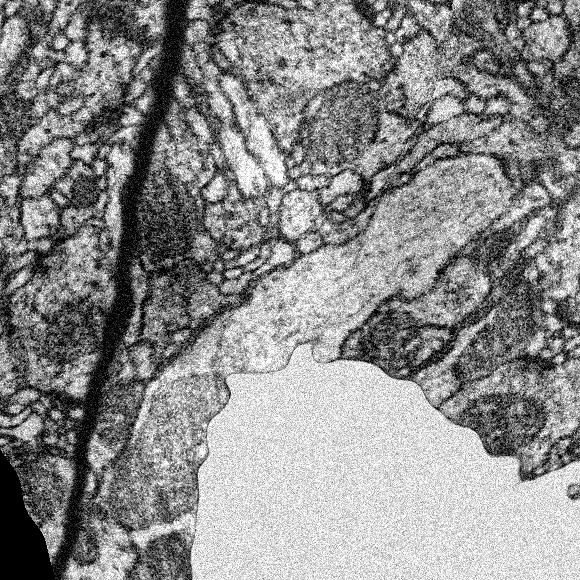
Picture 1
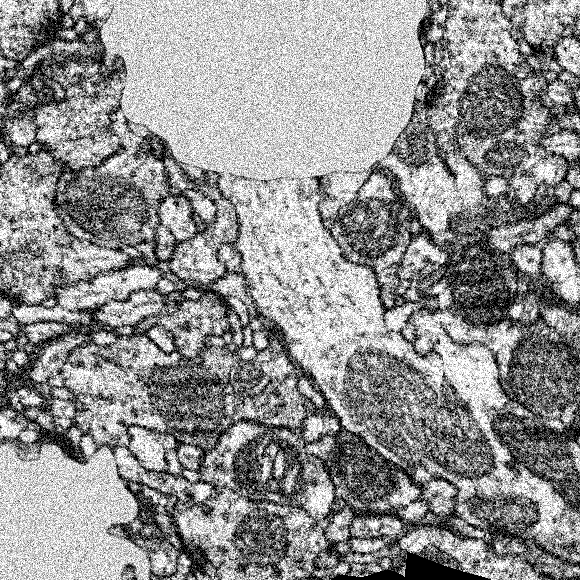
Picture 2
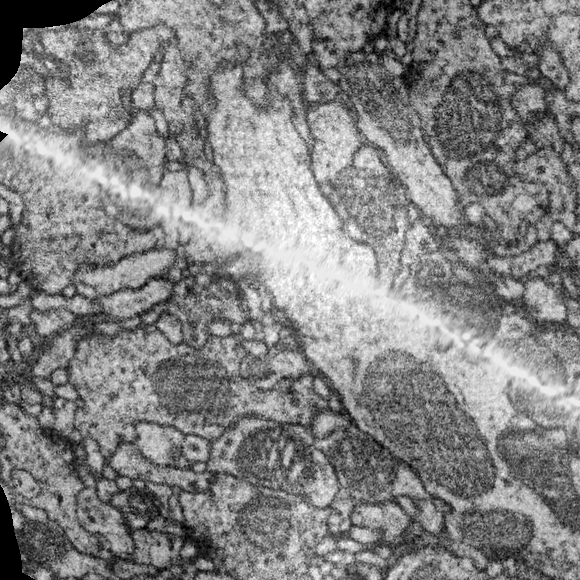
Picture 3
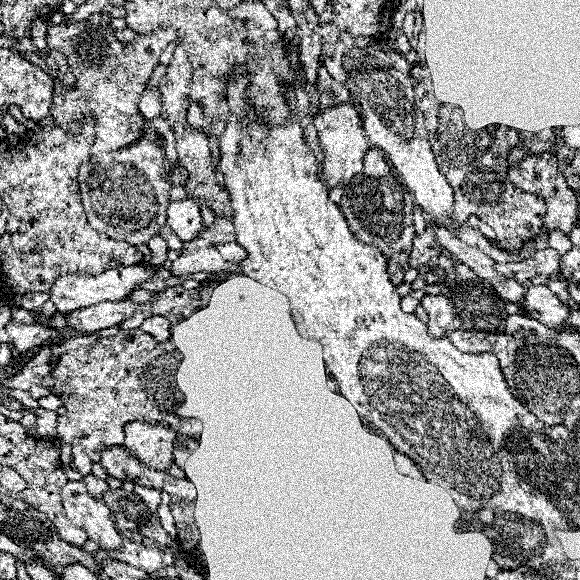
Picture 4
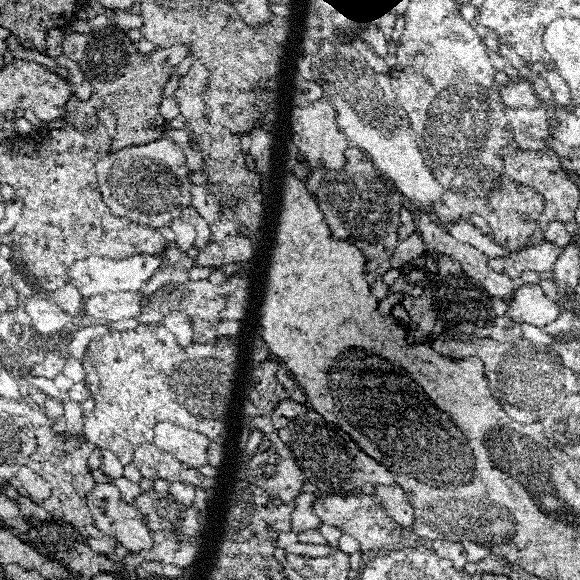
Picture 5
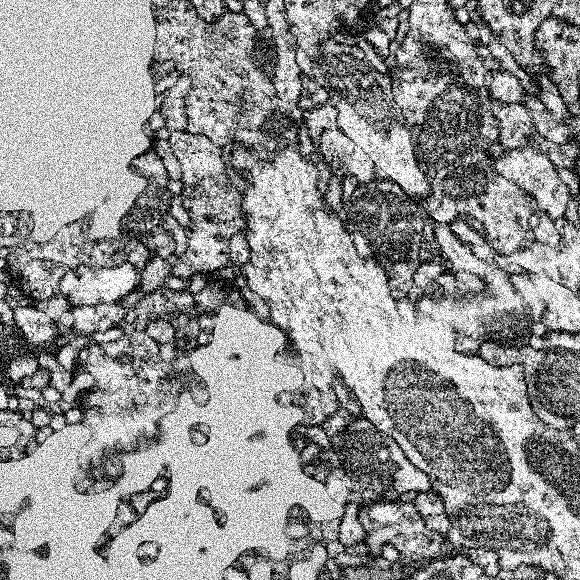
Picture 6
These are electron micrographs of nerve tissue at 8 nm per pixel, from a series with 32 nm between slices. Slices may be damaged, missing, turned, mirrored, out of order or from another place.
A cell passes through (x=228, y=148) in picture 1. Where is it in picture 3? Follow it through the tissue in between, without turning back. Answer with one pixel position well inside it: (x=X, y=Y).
(x=127, y=304)

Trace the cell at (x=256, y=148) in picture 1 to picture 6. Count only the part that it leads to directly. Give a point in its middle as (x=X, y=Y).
(x=84, y=286)

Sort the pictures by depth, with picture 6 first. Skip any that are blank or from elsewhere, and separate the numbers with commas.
6, 5, 4, 3, 2, 1

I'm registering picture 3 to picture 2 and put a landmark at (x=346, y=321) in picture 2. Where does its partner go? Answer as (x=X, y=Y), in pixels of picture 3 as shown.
(x=370, y=316)

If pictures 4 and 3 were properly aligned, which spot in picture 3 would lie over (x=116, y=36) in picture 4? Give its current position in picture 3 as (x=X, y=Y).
(x=110, y=38)

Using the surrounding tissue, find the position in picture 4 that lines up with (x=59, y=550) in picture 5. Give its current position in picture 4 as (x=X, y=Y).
(x=32, y=538)

